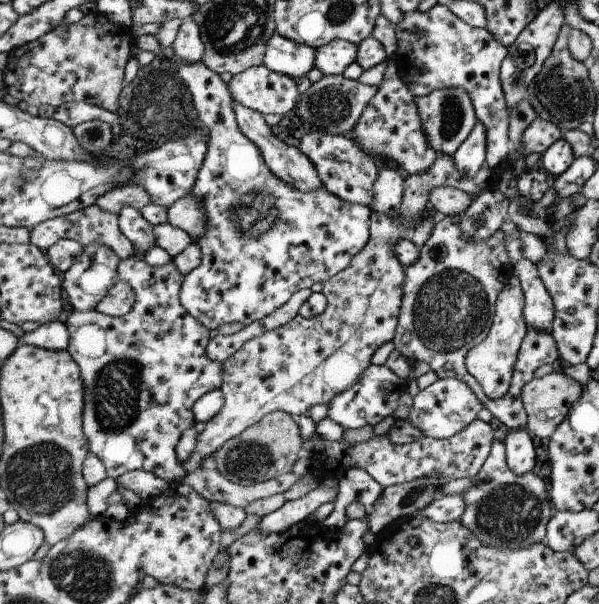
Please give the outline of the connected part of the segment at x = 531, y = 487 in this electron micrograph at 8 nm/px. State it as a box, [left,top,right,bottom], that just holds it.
[458,436,553,549]

